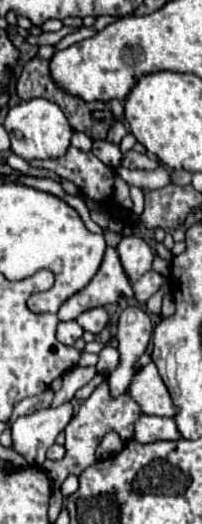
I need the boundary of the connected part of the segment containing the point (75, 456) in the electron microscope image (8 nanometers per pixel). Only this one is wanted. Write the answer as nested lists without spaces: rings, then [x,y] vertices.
[[[105,378],[91,392],[91,396],[85,402],[81,402],[79,410],[73,414],[71,422],[67,424],[67,428],[65,428],[65,434],[67,434],[67,438],[65,438],[65,458],[61,458],[61,460],[47,460],[43,464],[45,474],[49,474],[51,486],[59,488],[69,474],[79,476],[85,468],[95,464],[95,450],[97,450],[101,438],[107,432],[111,432],[111,430],[117,432],[123,442],[131,440],[133,438],[133,426],[135,426],[139,416],[141,416],[141,406],[137,406],[137,402],[133,402],[133,398],[129,398],[129,390],[125,390],[125,394],[113,398],[109,394],[109,384],[107,384],[107,378]]]

